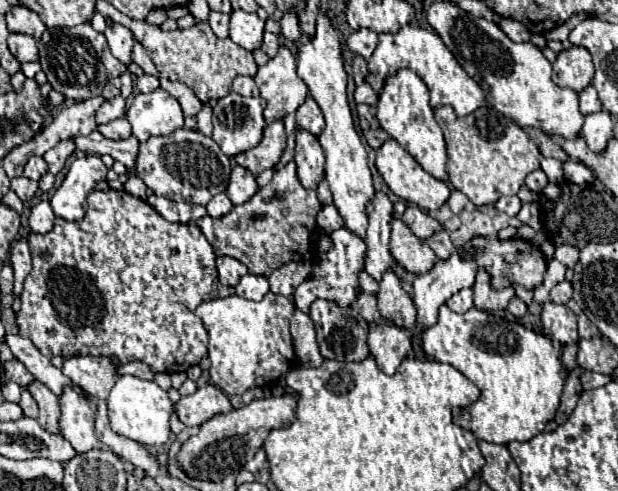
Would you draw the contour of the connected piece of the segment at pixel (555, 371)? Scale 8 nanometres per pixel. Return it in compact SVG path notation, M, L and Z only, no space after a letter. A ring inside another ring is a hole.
M443 305L439 311L439 321L431 329L425 329L421 339L423 339L421 347L429 357L453 365L457 371L461 371L469 381L473 381L481 389L481 397L475 405L469 405L465 411L453 409L455 423L473 431L477 439L499 443L499 445L509 445L511 441L529 441L535 435L543 433L545 425L555 419L561 393L565 387L567 371L561 361L561 353L553 347L549 337L539 335L517 321L507 321L487 311L479 311L475 307L459 315L453 313L447 305Z

